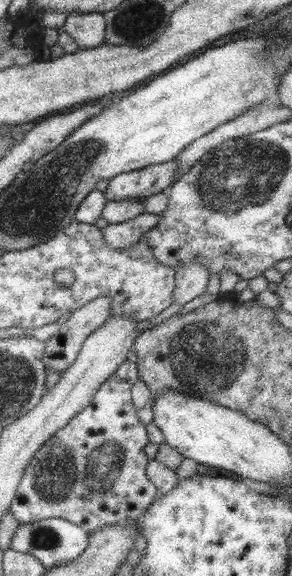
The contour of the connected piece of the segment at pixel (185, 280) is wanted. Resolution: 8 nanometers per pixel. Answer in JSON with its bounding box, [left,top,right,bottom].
[172,261,209,305]

